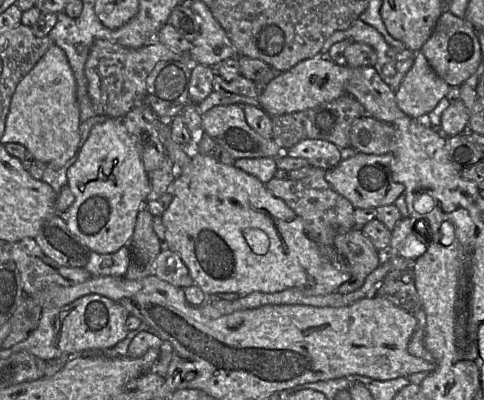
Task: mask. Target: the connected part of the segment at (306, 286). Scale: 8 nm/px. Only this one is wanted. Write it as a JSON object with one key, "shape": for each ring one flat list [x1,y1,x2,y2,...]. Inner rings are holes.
{"shape":[[197,152,192,156,191,164,179,173,173,180,170,191,173,199,161,215,165,227,163,244,176,252,187,266,190,276,206,296,216,296,222,293,235,293,244,296,255,291,264,293,280,292,290,288,299,288,309,295,326,295,336,292,341,284,351,278,351,274,342,270,334,260,328,257,324,250,306,233,302,219,280,198,275,197,257,177,250,175,234,165,223,164,213,157]]}

